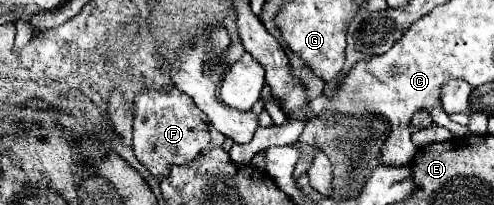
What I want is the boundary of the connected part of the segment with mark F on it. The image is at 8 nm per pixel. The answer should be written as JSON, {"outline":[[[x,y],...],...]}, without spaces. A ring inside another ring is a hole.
{"outline":[[[179,89],[141,91],[135,95],[133,111],[133,151],[141,165],[149,169],[155,179],[167,177],[171,165],[185,165],[209,147],[207,115]]]}

